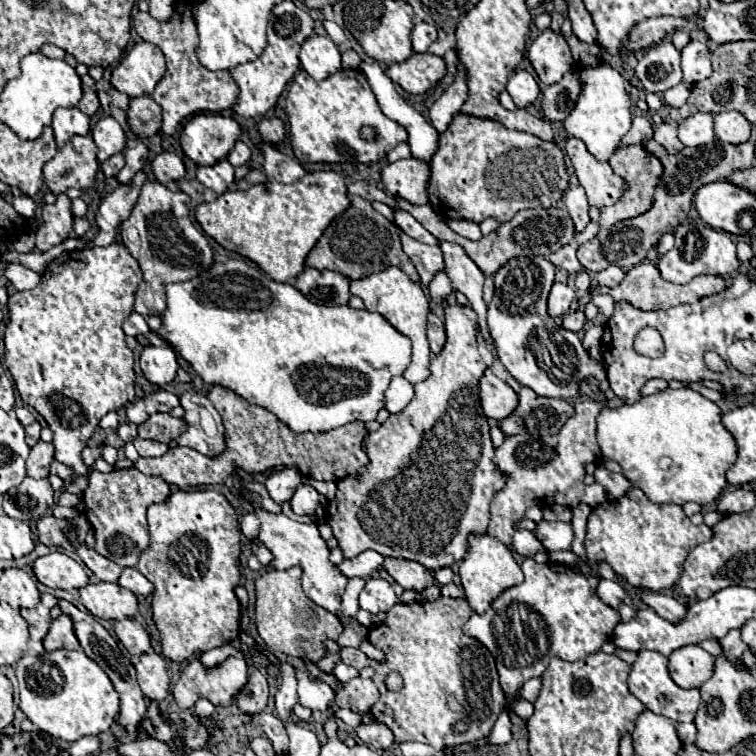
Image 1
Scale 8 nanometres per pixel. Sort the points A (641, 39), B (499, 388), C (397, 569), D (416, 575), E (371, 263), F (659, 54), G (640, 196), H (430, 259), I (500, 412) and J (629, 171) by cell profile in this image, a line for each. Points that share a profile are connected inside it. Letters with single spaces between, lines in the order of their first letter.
A
B I
C D
E
F
G J
H

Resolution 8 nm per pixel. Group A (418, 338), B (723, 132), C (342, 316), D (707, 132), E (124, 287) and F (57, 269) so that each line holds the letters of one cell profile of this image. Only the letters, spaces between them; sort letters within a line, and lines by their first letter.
A
B
C
D
E F

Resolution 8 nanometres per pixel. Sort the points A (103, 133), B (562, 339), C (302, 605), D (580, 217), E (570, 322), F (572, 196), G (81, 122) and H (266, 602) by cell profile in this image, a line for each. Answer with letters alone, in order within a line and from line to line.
A
B
C H
D F
E
G

